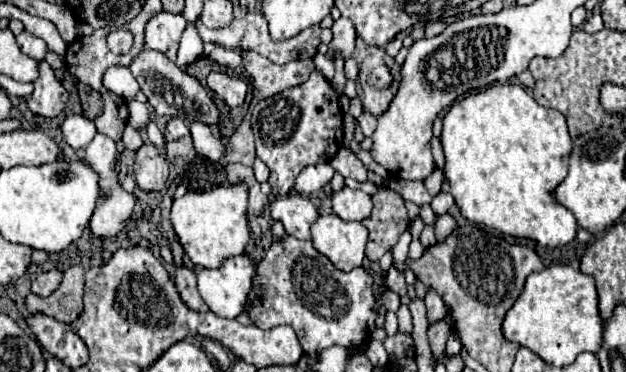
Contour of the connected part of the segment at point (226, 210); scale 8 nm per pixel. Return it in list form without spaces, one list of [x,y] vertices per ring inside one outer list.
[[[221,184],[207,194],[187,192],[183,198],[173,200],[171,224],[187,256],[195,266],[221,268],[229,256],[241,256],[249,244],[247,226],[247,190],[243,186]]]

